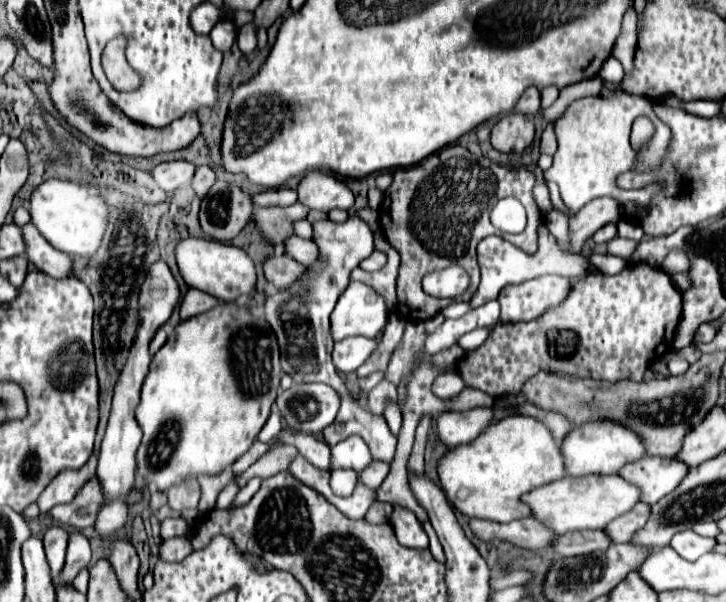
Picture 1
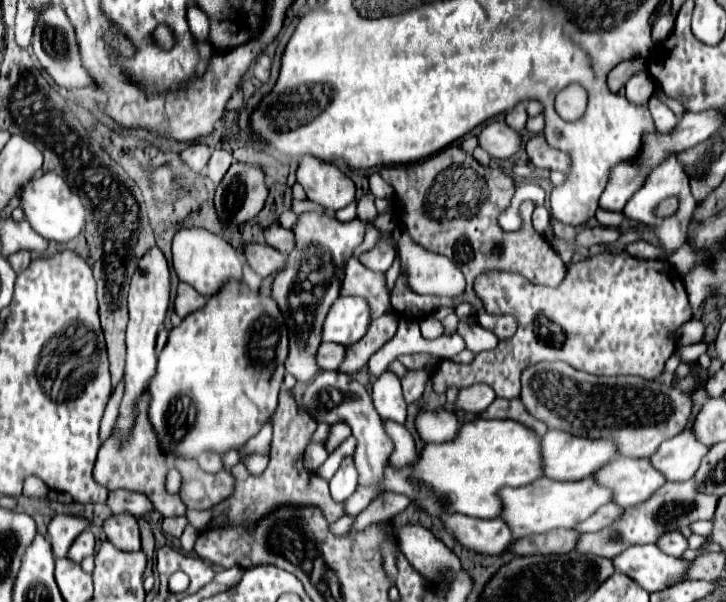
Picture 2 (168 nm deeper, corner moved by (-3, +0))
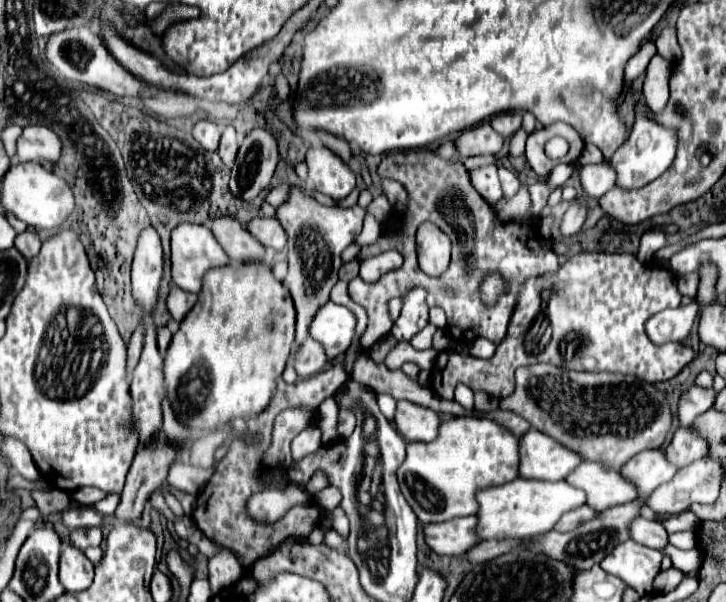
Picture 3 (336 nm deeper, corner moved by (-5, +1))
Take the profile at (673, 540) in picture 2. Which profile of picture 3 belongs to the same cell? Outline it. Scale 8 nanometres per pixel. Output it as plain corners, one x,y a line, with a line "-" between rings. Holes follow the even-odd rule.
642,517
638,519
638,523
634,523
632,539
652,549
664,549
668,545
668,531
662,527
662,523

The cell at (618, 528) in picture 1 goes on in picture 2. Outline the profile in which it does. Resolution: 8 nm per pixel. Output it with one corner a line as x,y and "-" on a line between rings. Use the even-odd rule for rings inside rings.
612,502
610,504
604,504
604,508
596,510
594,516
590,516
584,522
580,522
576,526
576,532
596,532
596,530
600,530
600,528
610,526
612,522
616,522
620,518
620,514
622,514
622,508
620,506
616,506

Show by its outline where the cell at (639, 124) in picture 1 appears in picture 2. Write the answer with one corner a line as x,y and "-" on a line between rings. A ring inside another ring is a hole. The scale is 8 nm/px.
654,92
652,98
650,98
650,112
652,112
652,116
654,116
656,128
658,128
660,132
668,134
668,132
676,126
678,118
674,116
674,112
672,112
666,104
660,104
660,100
656,100
656,96
658,96
658,94

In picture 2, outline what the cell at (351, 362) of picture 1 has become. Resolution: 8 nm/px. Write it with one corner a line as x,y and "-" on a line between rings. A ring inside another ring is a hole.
322,342
320,350
316,352
316,364
320,364
320,370
336,370
344,358
344,352
346,346

